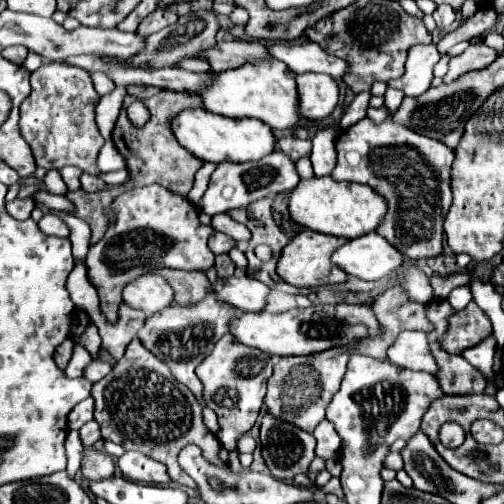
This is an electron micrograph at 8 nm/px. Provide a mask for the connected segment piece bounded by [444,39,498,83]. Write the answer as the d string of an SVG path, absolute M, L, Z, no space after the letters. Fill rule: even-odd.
M474 39L464 53L458 55L458 59L450 59L450 71L444 77L444 83L456 81L460 75L474 71L474 69L484 69L492 61L498 59L498 51L488 47L482 39Z

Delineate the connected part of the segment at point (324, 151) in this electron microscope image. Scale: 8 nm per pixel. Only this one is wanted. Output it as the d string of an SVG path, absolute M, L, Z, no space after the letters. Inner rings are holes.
M320 127L318 133L316 133L316 137L312 139L314 147L312 147L310 161L312 161L312 167L314 167L316 175L330 175L332 167L336 165L334 133L336 133L334 127L330 127L330 129Z

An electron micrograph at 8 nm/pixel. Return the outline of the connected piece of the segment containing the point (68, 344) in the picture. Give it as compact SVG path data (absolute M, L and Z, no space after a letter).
M66 339L66 341L56 349L54 359L56 359L56 365L58 365L60 369L66 369L66 365L68 365L68 361L70 361L70 357L72 357L72 347L74 347L72 339Z

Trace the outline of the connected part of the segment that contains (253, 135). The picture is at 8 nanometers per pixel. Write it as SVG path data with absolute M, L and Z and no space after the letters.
M186 109L180 115L176 115L172 119L172 131L182 147L186 147L192 155L200 157L202 161L212 161L212 163L256 161L272 153L276 145L272 127L268 127L264 121L250 119L250 117L228 119L204 109Z

